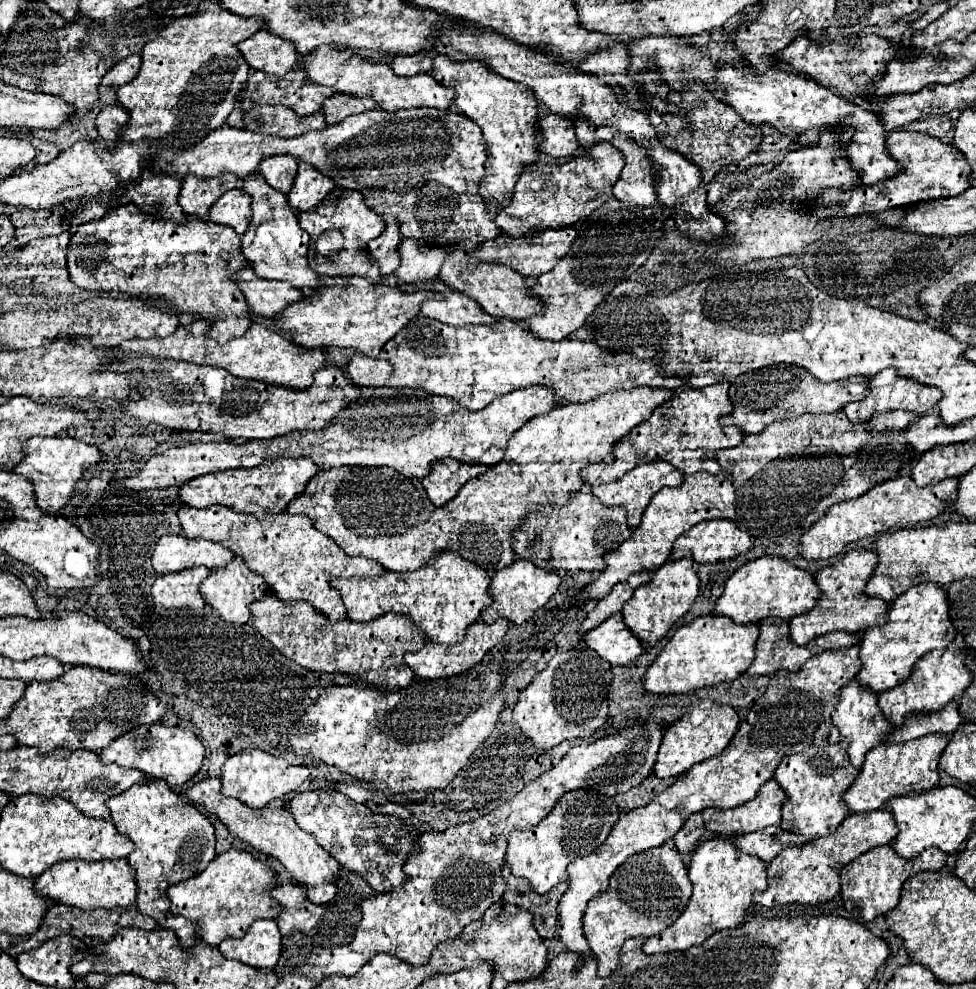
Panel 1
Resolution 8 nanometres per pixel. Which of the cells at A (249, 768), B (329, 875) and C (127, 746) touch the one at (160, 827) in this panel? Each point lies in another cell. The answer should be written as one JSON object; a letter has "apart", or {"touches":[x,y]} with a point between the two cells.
{"A":"apart","B":{"touches":[189,800]},"C":{"touches":[161,779]}}

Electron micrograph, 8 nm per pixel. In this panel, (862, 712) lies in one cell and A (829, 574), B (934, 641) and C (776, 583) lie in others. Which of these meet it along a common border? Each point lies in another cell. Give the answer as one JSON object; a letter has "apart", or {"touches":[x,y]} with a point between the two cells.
{"A":"apart","B":{"touches":[866,687]},"C":"apart"}

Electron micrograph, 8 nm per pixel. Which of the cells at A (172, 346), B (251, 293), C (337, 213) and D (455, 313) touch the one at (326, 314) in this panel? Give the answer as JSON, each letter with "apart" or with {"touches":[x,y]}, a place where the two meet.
{"A":{"touches":[307,347]},"B":{"touches":[290,303]},"C":{"touches":[353,275]},"D":{"touches":[431,298]}}

